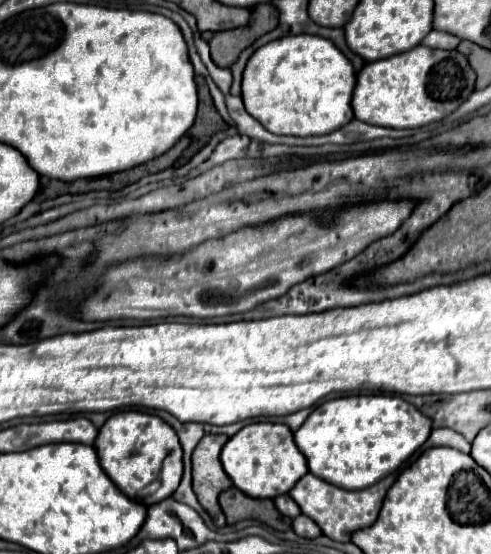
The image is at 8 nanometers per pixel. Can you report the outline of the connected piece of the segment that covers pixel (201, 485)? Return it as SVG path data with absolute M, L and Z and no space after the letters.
M206 435L192 453L192 489L200 505L214 519L220 517L220 491L232 485L228 475L222 471L220 463L220 451L226 441L226 435Z

